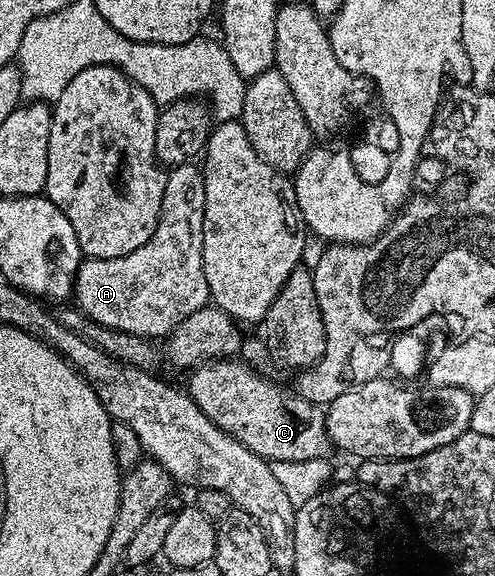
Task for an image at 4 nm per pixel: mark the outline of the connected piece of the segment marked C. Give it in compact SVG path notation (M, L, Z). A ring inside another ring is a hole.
M220 359L204 363L190 374L191 398L201 407L204 415L223 433L236 437L242 445L258 457L272 461L308 461L318 457L326 458L327 452L332 452L333 442L327 431L327 414L320 406L307 401L304 397L292 395L283 401L283 393L271 381L266 381L255 369L250 369L240 359Z

